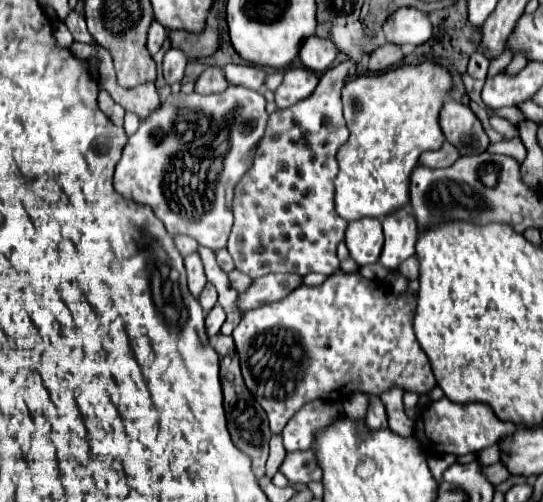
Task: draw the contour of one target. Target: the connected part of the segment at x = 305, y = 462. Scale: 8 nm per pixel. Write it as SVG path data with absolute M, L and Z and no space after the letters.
M312 452L286 454L280 472L290 480L290 484L310 484L322 478L320 468L312 458Z

